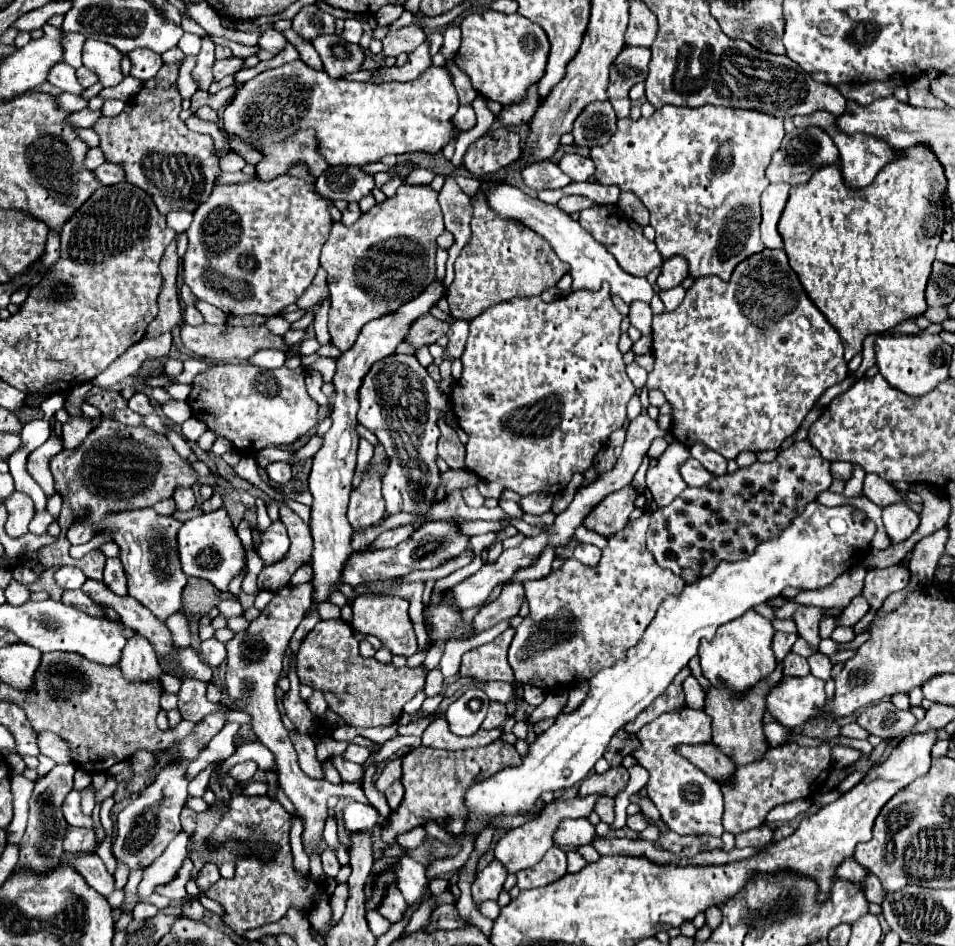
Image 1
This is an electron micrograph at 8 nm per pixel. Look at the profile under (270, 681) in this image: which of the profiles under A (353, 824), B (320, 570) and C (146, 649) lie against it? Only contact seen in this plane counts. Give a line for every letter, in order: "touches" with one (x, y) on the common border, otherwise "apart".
A: touches (360, 801)
B: touches (312, 604)
C: apart

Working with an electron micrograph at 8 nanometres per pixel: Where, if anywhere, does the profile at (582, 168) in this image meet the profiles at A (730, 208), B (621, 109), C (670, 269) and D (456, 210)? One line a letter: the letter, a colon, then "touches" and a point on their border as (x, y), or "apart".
A: touches (592, 164)
B: apart
C: apart
D: apart

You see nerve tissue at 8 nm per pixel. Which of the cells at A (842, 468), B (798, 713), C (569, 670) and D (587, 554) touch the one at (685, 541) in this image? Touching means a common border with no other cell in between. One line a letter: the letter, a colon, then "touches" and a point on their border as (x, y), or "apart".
A: touches (830, 471)
B: apart
C: touches (653, 556)
D: apart

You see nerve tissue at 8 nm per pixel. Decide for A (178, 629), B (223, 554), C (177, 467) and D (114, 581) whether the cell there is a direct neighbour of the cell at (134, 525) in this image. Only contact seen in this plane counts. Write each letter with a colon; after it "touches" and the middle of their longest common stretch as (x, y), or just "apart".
A: touches (171, 614)
B: touches (178, 553)
C: touches (115, 511)
D: touches (124, 574)

